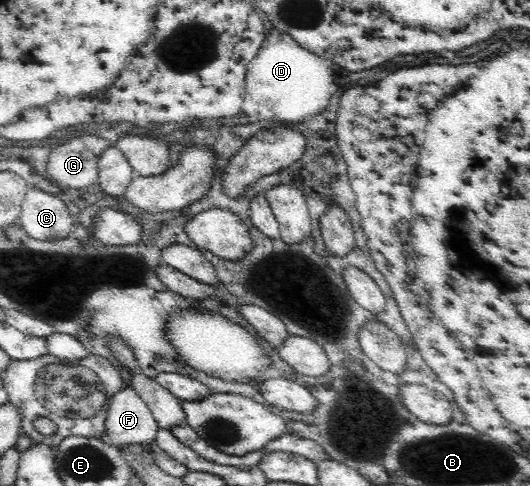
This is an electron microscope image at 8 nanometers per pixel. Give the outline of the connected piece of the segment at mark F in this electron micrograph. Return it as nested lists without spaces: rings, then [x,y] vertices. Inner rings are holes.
[[[131,385],[118,391],[107,403],[105,439],[114,446],[154,443],[160,430],[154,415]]]

